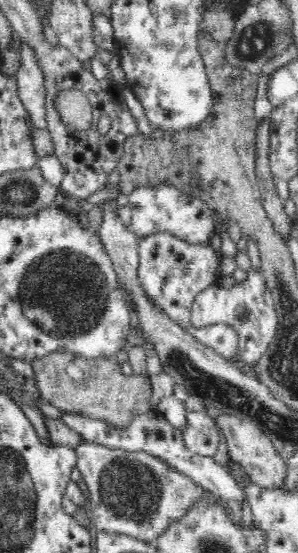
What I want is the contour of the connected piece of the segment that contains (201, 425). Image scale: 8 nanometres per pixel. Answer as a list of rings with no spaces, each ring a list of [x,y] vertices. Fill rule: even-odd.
[[[187,411],[185,414],[183,441],[187,448],[195,454],[213,457],[219,446],[220,433],[215,422],[207,413]]]

